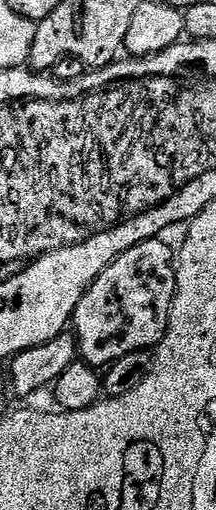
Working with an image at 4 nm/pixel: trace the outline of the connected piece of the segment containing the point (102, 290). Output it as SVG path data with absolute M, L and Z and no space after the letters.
M165 239L144 241L119 255L93 280L91 287L79 299L73 312L71 332L77 340L80 360L94 367L108 367L135 351L152 350L162 339L169 326L173 301L177 297L177 262L175 249Z

